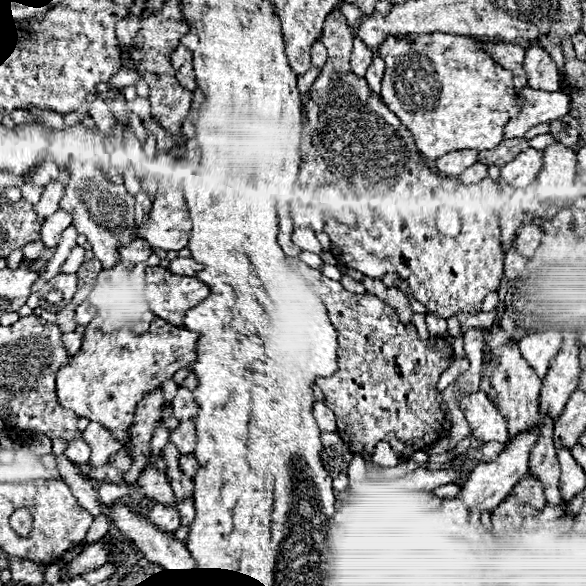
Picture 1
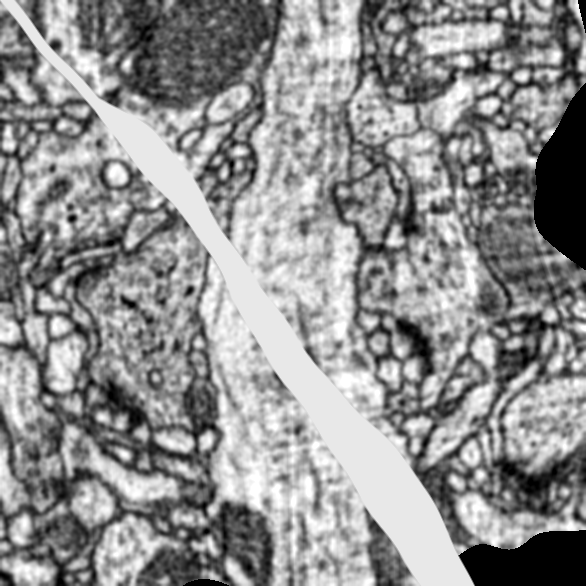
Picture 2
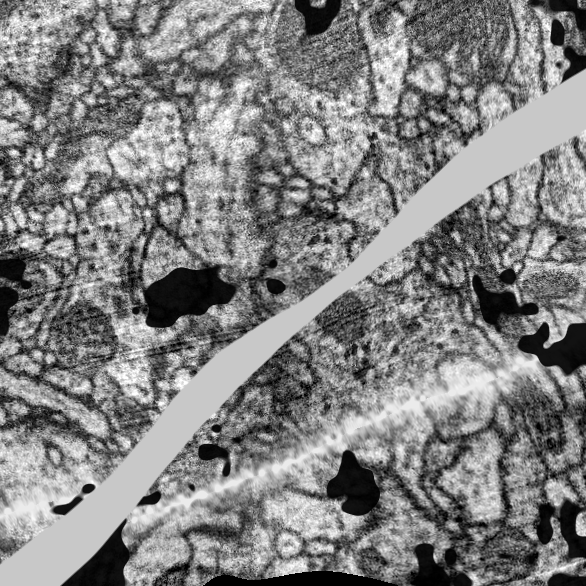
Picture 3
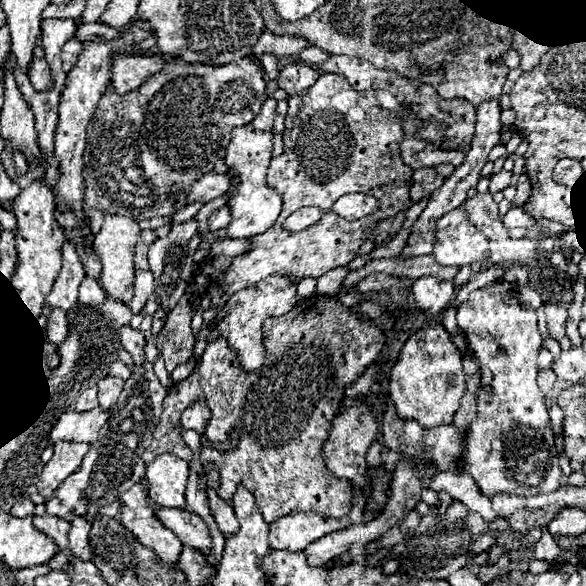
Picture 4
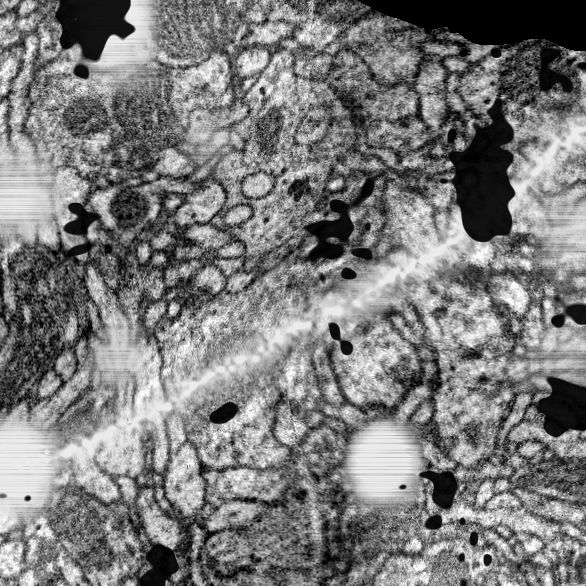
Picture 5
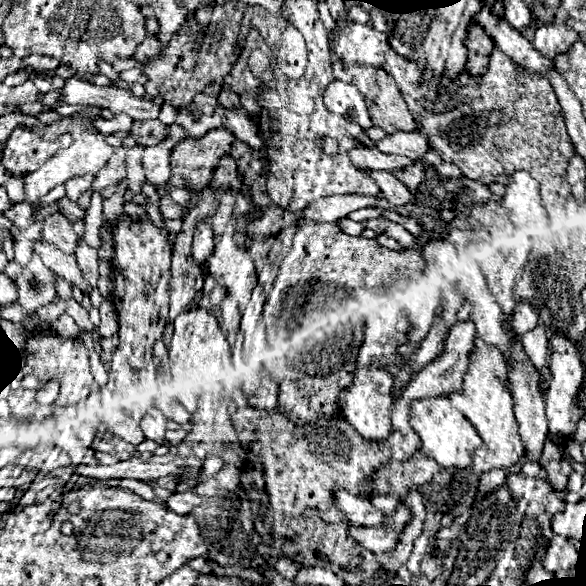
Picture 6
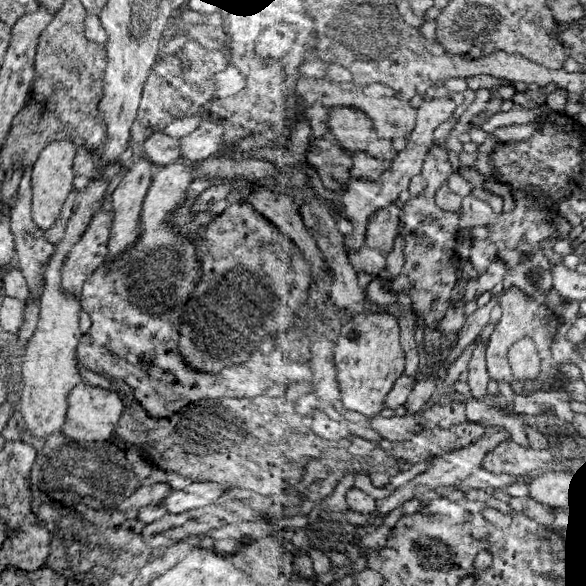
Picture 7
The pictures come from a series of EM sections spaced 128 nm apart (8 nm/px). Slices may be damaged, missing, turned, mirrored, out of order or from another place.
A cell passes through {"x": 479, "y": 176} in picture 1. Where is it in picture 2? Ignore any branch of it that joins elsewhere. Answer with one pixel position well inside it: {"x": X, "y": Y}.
{"x": 68, "y": 126}

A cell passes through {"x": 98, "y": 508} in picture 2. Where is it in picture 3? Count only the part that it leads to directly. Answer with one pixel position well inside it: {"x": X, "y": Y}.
{"x": 476, "y": 483}

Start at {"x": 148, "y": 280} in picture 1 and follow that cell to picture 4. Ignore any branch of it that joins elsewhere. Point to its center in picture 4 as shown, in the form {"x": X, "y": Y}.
{"x": 428, "y": 378}

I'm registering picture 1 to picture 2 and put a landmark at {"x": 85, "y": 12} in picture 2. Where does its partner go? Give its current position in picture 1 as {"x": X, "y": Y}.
{"x": 435, "y": 83}

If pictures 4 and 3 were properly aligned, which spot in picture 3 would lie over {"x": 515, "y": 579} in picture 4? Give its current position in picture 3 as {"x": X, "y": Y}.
{"x": 108, "y": 442}

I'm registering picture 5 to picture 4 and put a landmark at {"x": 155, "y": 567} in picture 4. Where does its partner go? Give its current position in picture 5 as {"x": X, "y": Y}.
{"x": 98, "y": 529}

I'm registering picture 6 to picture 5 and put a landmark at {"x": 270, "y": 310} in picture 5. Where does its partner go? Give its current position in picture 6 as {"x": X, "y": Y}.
{"x": 293, "y": 264}

